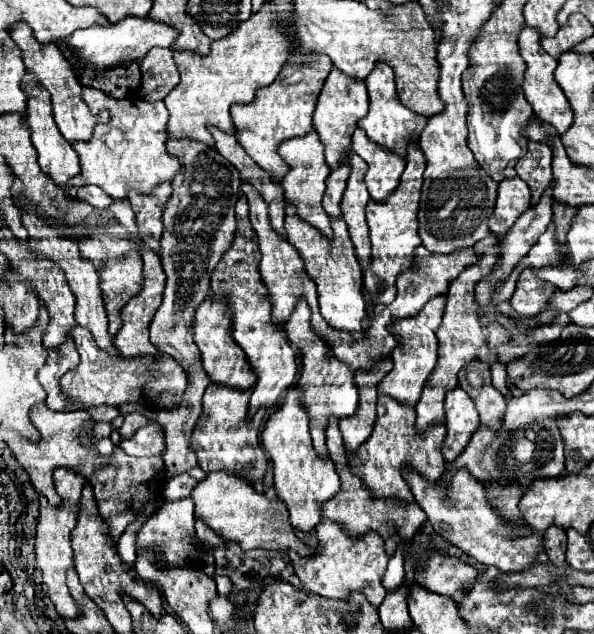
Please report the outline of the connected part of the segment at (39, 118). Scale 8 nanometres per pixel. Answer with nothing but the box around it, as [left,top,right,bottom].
[21,72,79,192]

